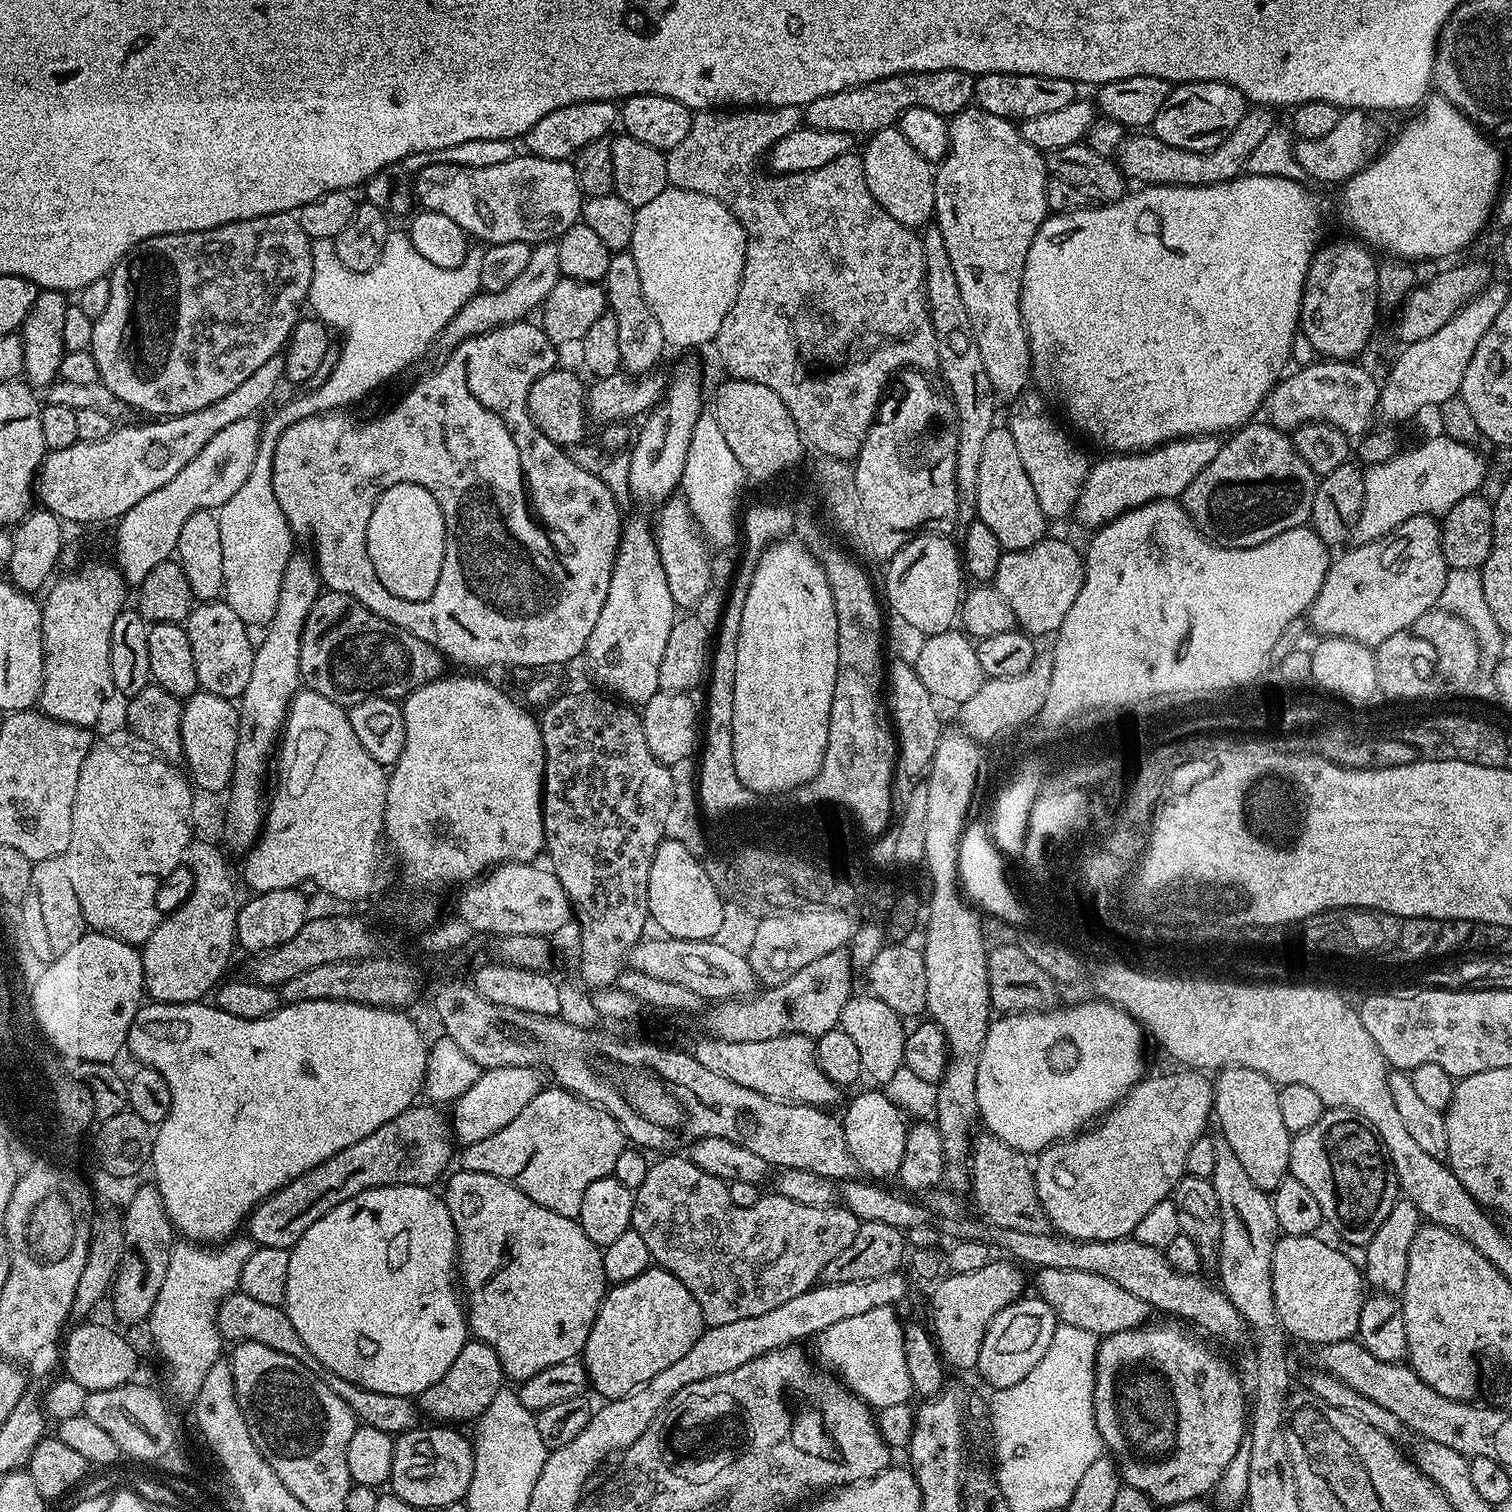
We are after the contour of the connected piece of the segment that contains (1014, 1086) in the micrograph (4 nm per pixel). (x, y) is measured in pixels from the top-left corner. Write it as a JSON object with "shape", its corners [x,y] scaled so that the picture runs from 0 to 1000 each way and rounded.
{"shape":[[[729,660],[724,661],[725,661],[720,661],[718,664],[712,664],[710,667],[701,667],[702,665],[698,665],[695,668],[691,669],[668,669],[657,674],[655,677],[654,677],[652,689],[649,692],[648,702],[647,702],[646,726],[647,726],[647,731],[648,732],[647,740],[649,741],[649,743],[651,741],[650,745],[655,749],[657,751],[659,751],[663,755],[665,755],[669,759],[673,759],[673,761],[678,763],[687,763],[697,756],[711,752],[715,747],[722,744],[726,739],[732,735],[733,733],[736,733],[740,728],[743,727],[745,723],[746,723],[749,718],[754,716],[755,712],[757,711],[757,683],[755,682],[754,675],[752,675],[749,670],[744,669],[743,667],[739,665],[733,664],[733,662]]]}

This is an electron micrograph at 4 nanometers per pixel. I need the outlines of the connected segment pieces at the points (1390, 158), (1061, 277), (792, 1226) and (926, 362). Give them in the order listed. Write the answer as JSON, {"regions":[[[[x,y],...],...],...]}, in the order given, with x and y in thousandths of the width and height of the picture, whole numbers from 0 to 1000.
{"regions":[[[[945,63],[937,75],[911,106],[909,104],[889,120],[886,125],[886,143],[893,153],[897,153],[894,155],[905,165],[913,164],[919,170],[932,173],[952,173],[954,169],[960,169],[972,163],[984,146],[985,148],[993,124],[992,113],[995,108],[991,99],[981,91],[983,89],[955,63]]],[[[821,115],[821,116],[819,116],[819,116],[817,116],[817,117],[817,117],[817,118],[815,118],[815,119],[812,119],[812,120],[811,120],[811,120],[808,120],[808,121],[808,121],[808,122],[798,122],[798,122],[795,122],[795,123],[790,123],[790,124],[789,124],[789,124],[788,124],[788,124],[787,124],[787,123],[784,123],[784,122],[784,122],[784,122],[761,122],[761,122],[759,122],[759,123],[754,123],[754,124],[752,124],[752,125],[753,125],[753,126],[752,126],[752,127],[749,127],[749,126],[747,126],[747,127],[746,127],[746,128],[745,128],[745,128],[744,128],[744,130],[743,130],[743,130],[743,130],[743,131],[741,131],[741,132],[741,132],[741,132],[739,132],[739,133],[737,133],[737,134],[730,134],[730,134],[728,134],[728,135],[728,135],[728,136],[727,136],[727,136],[718,136],[718,137],[716,137],[716,138],[711,138],[711,138],[710,138],[710,139],[710,139],[710,140],[700,140],[700,141],[698,141],[698,142],[696,142],[696,142],[694,142],[694,144],[693,144],[693,145],[692,145],[692,146],[690,146],[690,146],[690,146],[690,147],[689,147],[689,149],[688,149],[688,150],[688,150],[688,151],[687,151],[687,152],[687,152],[687,155],[684,155],[684,160],[683,160],[683,161],[683,161],[683,162],[682,162],[682,163],[681,163],[681,168],[679,168],[679,176],[678,176],[678,177],[677,177],[677,181],[677,181],[677,181],[676,181],[676,189],[675,189],[675,190],[675,190],[675,204],[675,204],[675,205],[676,205],[676,210],[677,210],[677,211],[677,211],[677,218],[678,218],[678,218],[679,218],[679,220],[680,220],[680,230],[681,230],[681,231],[681,231],[681,232],[682,232],[682,233],[683,233],[683,251],[683,251],[683,252],[684,252],[684,254],[686,254],[686,255],[687,255],[687,256],[688,256],[688,257],[688,257],[688,257],[688,257],[688,257],[686,257],[686,257],[687,257],[687,259],[688,259],[688,259],[688,259],[688,260],[690,260],[690,261],[692,261],[692,261],[693,261],[693,262],[694,262],[694,263],[695,263],[695,262],[694,262],[694,261],[696,261],[696,262],[696,262],[696,263],[697,263],[697,264],[698,264],[698,265],[699,265],[699,266],[700,266],[700,267],[701,267],[701,267],[702,267],[702,269],[702,269],[702,269],[704,269],[704,272],[704,272],[704,274],[705,274],[705,274],[706,274],[706,275],[707,275],[707,276],[708,276],[708,277],[709,277],[709,280],[710,280],[710,282],[710,282],[710,282],[712,282],[712,283],[715,283],[715,284],[716,284],[716,285],[717,285],[717,286],[718,286],[718,287],[718,287],[718,288],[720,288],[720,288],[720,288],[720,290],[721,290],[721,290],[722,290],[722,291],[726,291],[726,292],[726,292],[726,293],[728,293],[728,294],[728,294],[728,295],[729,295],[729,296],[730,296],[730,296],[733,296],[733,297],[730,297],[730,298],[735,298],[735,298],[735,298],[735,299],[736,299],[736,300],[738,300],[738,300],[745,300],[745,300],[747,300],[747,299],[759,299],[759,298],[759,298],[759,297],[761,297],[761,296],[765,296],[765,296],[766,296],[766,295],[767,295],[767,294],[773,294],[773,293],[774,293],[774,292],[774,292],[774,291],[782,291],[782,290],[783,290],[783,289],[784,289],[784,288],[801,288],[801,288],[802,288],[802,287],[812,287],[812,286],[814,286],[814,286],[815,286],[815,285],[815,285],[815,284],[819,284],[819,284],[821,284],[821,283],[822,283],[822,282],[823,282],[823,281],[823,281],[823,280],[825,280],[825,280],[826,280],[826,278],[827,278],[827,278],[828,278],[828,277],[829,277],[829,276],[830,276],[830,275],[828,275],[828,274],[829,274],[829,274],[830,274],[830,272],[831,272],[831,272],[832,272],[832,271],[833,271],[833,270],[833,270],[833,272],[834,272],[834,270],[835,270],[835,268],[835,268],[835,267],[836,267],[836,267],[837,267],[837,265],[838,265],[838,263],[839,263],[839,261],[839,261],[839,261],[841,261],[841,260],[841,260],[841,258],[842,258],[842,257],[843,257],[843,256],[844,256],[844,255],[845,255],[845,253],[845,253],[845,252],[846,252],[846,251],[847,251],[847,251],[847,251],[847,249],[849,249],[849,249],[849,249],[849,248],[850,248],[850,246],[851,246],[851,244],[849,244],[849,243],[851,243],[851,242],[851,242],[851,241],[852,241],[852,235],[853,235],[853,234],[854,234],[854,233],[854,233],[854,227],[856,227],[856,226],[856,226],[856,225],[857,225],[857,222],[858,222],[858,225],[858,225],[858,218],[859,218],[859,216],[860,216],[860,203],[860,203],[860,202],[861,202],[861,194],[862,194],[862,194],[862,194],[862,187],[863,187],[863,187],[864,187],[864,181],[864,181],[864,181],[865,181],[865,177],[866,177],[866,177],[866,177],[866,176],[867,176],[867,175],[868,175],[868,170],[868,170],[868,169],[870,169],[870,169],[870,169],[870,165],[871,165],[871,163],[872,163],[872,162],[872,162],[872,161],[873,161],[873,161],[874,161],[874,159],[873,159],[873,132],[872,132],[872,131],[872,131],[872,130],[870,130],[870,130],[870,130],[870,128],[869,128],[869,128],[868,128],[868,127],[867,127],[867,126],[866,126],[866,125],[865,125],[865,124],[862,124],[862,123],[861,123],[861,122],[862,122],[862,121],[860,121],[860,120],[860,120],[860,119],[859,119],[859,118],[854,118],[854,118],[853,118],[853,117],[844,117],[844,116],[830,116],[830,116],[827,116],[827,115]]],[[[439,763],[437,765],[439,765],[437,767],[432,767],[429,769],[429,776],[425,781],[425,784],[419,786],[417,812],[422,816],[425,816],[425,821],[427,821],[427,827],[430,827],[432,834],[443,843],[446,843],[446,845],[448,845],[451,848],[451,851],[454,851],[454,853],[456,853],[456,856],[459,856],[468,878],[480,877],[480,874],[489,874],[491,872],[501,872],[501,869],[507,869],[509,866],[515,866],[515,864],[517,864],[517,861],[522,861],[522,858],[539,852],[544,845],[546,837],[549,837],[549,835],[552,835],[552,832],[554,832],[554,829],[557,829],[557,827],[560,827],[560,824],[562,824],[562,821],[565,821],[565,816],[567,816],[569,813],[570,808],[562,800],[558,798],[547,799],[530,798],[530,795],[525,795],[522,792],[517,792],[513,790],[503,790],[503,794],[499,795],[499,798],[485,798],[483,795],[481,783],[479,781],[472,779],[472,776],[467,776],[467,774],[464,774],[458,767],[455,767],[454,764]]],[[[526,69],[515,70],[514,71],[493,71],[491,73],[463,73],[458,76],[456,81],[456,89],[448,94],[448,97],[441,99],[440,115],[442,122],[454,126],[462,126],[470,131],[479,135],[492,150],[494,156],[493,163],[492,181],[488,189],[487,196],[483,202],[482,207],[478,211],[477,218],[472,226],[474,233],[479,240],[482,249],[496,253],[504,253],[504,255],[509,255],[517,266],[522,271],[530,288],[535,294],[540,296],[542,300],[550,302],[560,306],[565,305],[566,301],[571,292],[574,282],[579,276],[579,271],[588,256],[589,252],[596,245],[614,245],[620,243],[619,224],[618,216],[614,207],[614,198],[611,196],[611,159],[604,151],[594,147],[594,144],[589,144],[583,136],[575,128],[575,123],[573,123],[571,104],[569,102],[562,102],[557,104],[552,104],[552,107],[546,107],[541,112],[526,114],[525,115],[507,115],[500,114],[500,105],[505,104],[515,91],[520,91],[525,85],[530,84],[530,74]]]]}

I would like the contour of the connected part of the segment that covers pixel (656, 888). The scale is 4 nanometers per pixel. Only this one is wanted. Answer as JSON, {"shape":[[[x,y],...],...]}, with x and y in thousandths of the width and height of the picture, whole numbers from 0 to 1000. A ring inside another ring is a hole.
{"shape":[[[438,555],[430,573],[429,605],[438,618],[454,622],[470,622],[478,611],[478,597],[472,583],[468,579],[457,560],[451,557]]]}

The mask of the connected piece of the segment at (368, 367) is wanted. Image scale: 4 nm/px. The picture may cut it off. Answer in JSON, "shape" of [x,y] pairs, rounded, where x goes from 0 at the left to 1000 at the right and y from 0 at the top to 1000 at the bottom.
{"shape":[[[257,157],[254,161],[254,167],[250,173],[244,180],[229,179],[226,173],[224,173],[222,159],[207,159],[206,173],[208,181],[205,184],[205,192],[202,199],[203,203],[207,204],[208,211],[214,212],[218,218],[228,222],[228,228],[224,228],[222,241],[218,245],[216,253],[212,257],[206,257],[204,262],[196,262],[191,267],[188,267],[177,278],[175,278],[172,284],[172,292],[170,294],[170,300],[165,310],[163,319],[160,319],[152,331],[144,337],[144,343],[147,351],[147,380],[148,380],[148,390],[147,396],[149,399],[160,409],[165,414],[176,414],[181,409],[181,403],[184,403],[184,390],[187,390],[187,380],[189,380],[189,372],[194,367],[193,349],[187,340],[187,335],[184,335],[184,329],[181,329],[180,321],[180,309],[181,308],[181,295],[184,295],[184,290],[194,279],[200,279],[206,275],[214,275],[215,272],[222,272],[229,271],[229,267],[240,263],[243,259],[250,256],[270,243],[283,230],[285,225],[288,226],[293,220],[294,216],[308,202],[308,200],[318,192],[317,189],[317,167],[310,166],[310,169],[302,177],[290,177],[272,164],[269,157],[262,159]]]}

